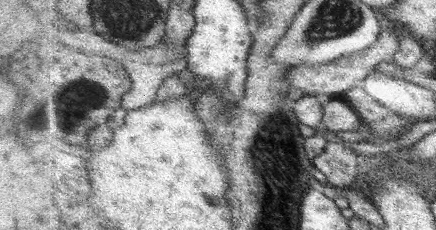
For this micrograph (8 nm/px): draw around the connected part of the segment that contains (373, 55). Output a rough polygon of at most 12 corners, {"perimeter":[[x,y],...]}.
{"perimeter":[[391,26],[368,49],[324,65],[288,70],[292,88],[326,99],[363,84],[380,63],[396,64]]}

